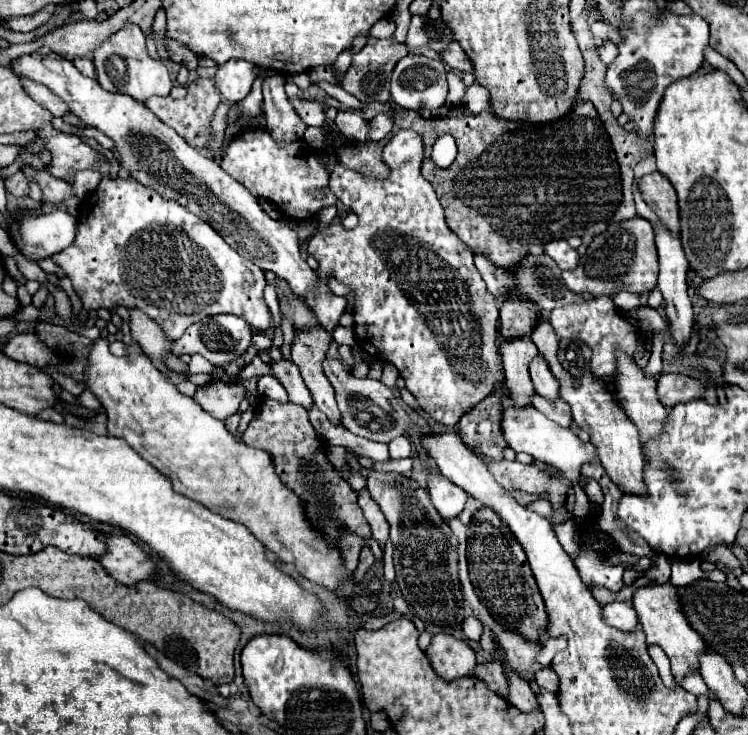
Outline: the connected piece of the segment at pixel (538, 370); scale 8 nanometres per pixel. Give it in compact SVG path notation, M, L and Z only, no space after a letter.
M538 356L538 358L534 358L530 362L530 378L532 378L536 394L540 394L542 398L548 398L548 400L556 400L558 398L560 382L550 372L550 368L548 368L548 364L546 364L546 360L542 356Z

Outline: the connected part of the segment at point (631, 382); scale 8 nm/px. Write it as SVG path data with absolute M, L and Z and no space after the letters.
M620 354L618 356L618 376L616 376L616 398L620 402L620 406L624 408L626 416L636 424L636 428L640 430L640 440L646 446L648 440L658 438L666 426L668 420L668 408L658 400L656 394L656 380L654 378L646 378L644 370L638 368L634 364L634 360L630 360L628 356Z

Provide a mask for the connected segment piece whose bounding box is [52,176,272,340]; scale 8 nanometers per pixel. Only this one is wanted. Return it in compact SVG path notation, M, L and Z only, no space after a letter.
M104 176L94 196L84 204L84 214L86 220L78 220L80 224L76 228L74 244L60 254L54 254L52 262L68 274L86 310L112 308L116 304L128 308L136 306L154 318L172 340L178 340L194 322L216 314L236 314L252 328L272 332L272 314L264 302L264 272L254 262L248 262L248 258L242 258L232 250L232 246L228 246L212 226L178 202L164 200L152 188L146 188L136 180L110 180Z

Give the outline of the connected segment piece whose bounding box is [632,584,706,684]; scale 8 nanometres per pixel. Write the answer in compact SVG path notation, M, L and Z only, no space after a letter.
M656 584L656 586L642 586L634 592L632 596L632 606L640 618L640 626L646 634L646 642L648 644L656 644L660 646L666 656L670 658L672 664L672 674L676 678L678 684L682 684L682 680L690 674L690 672L698 672L700 668L700 656L706 652L706 644L704 640L688 626L682 610L680 610L680 602L678 602L678 594L676 594L676 586L672 584Z

